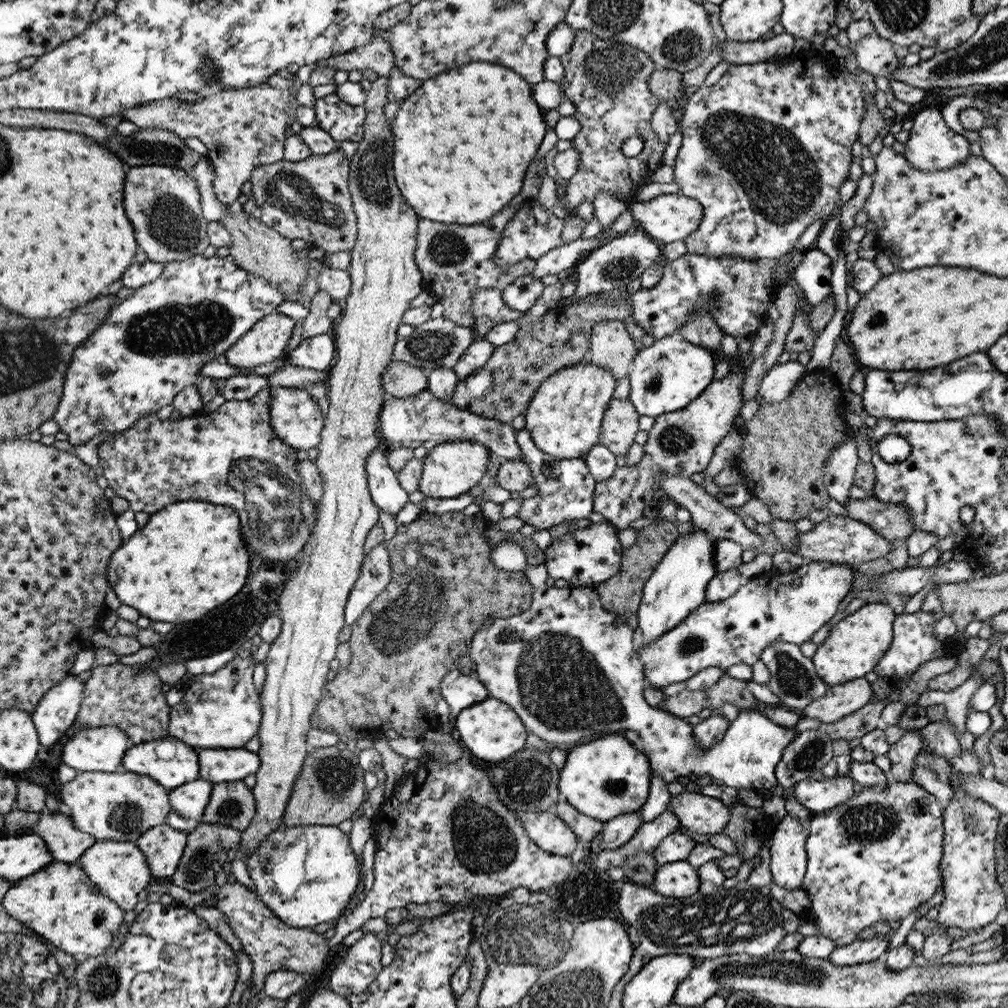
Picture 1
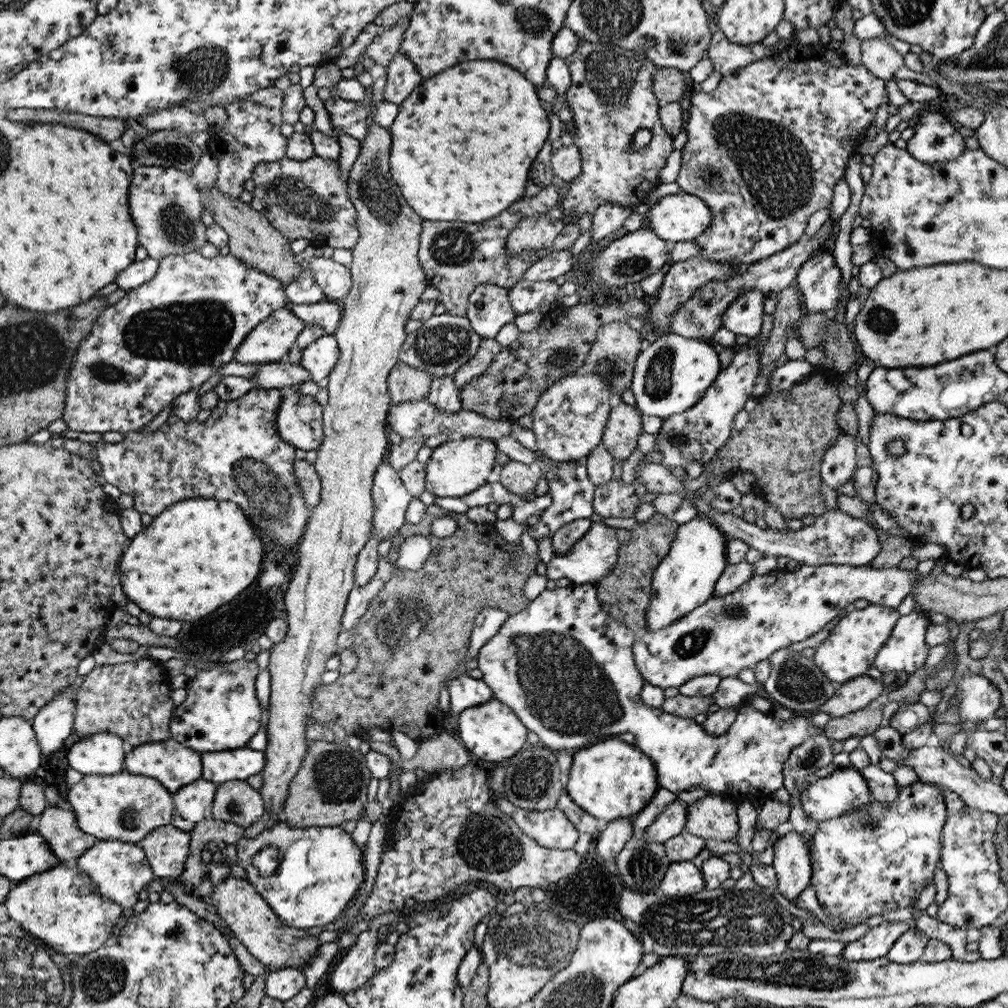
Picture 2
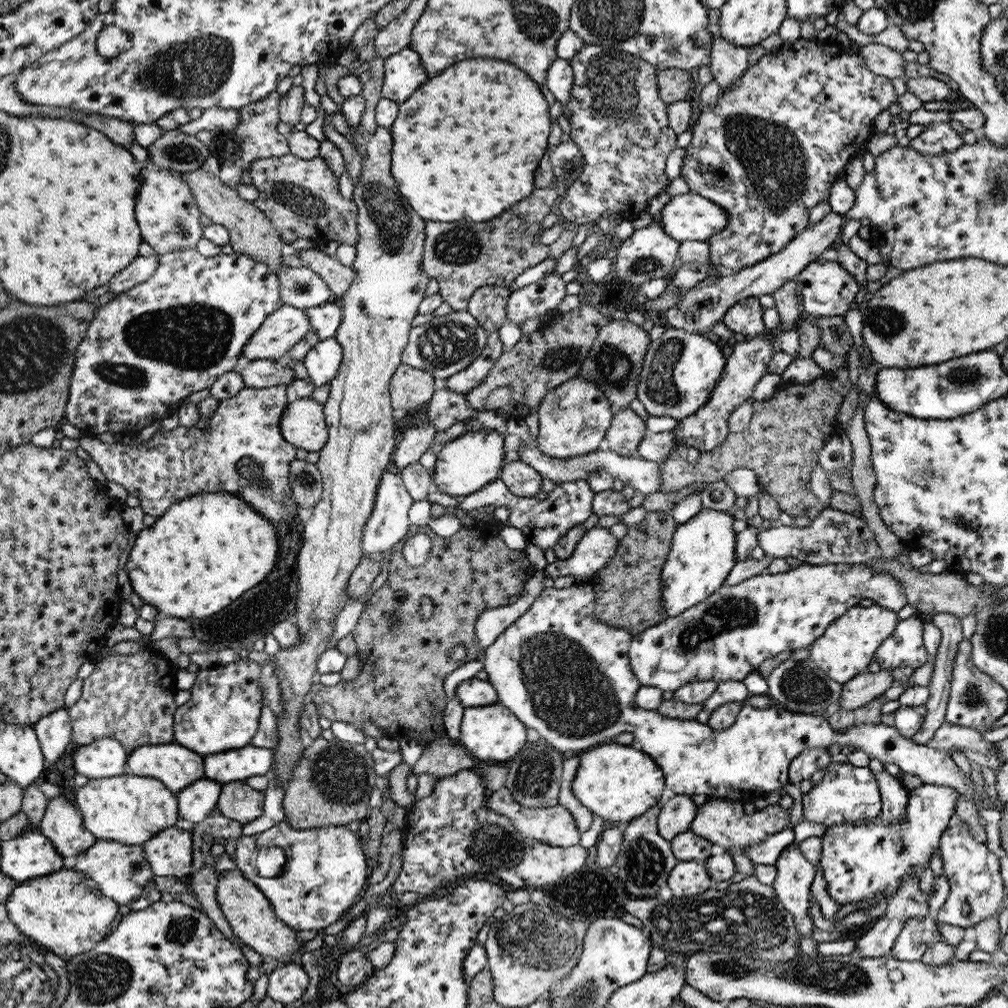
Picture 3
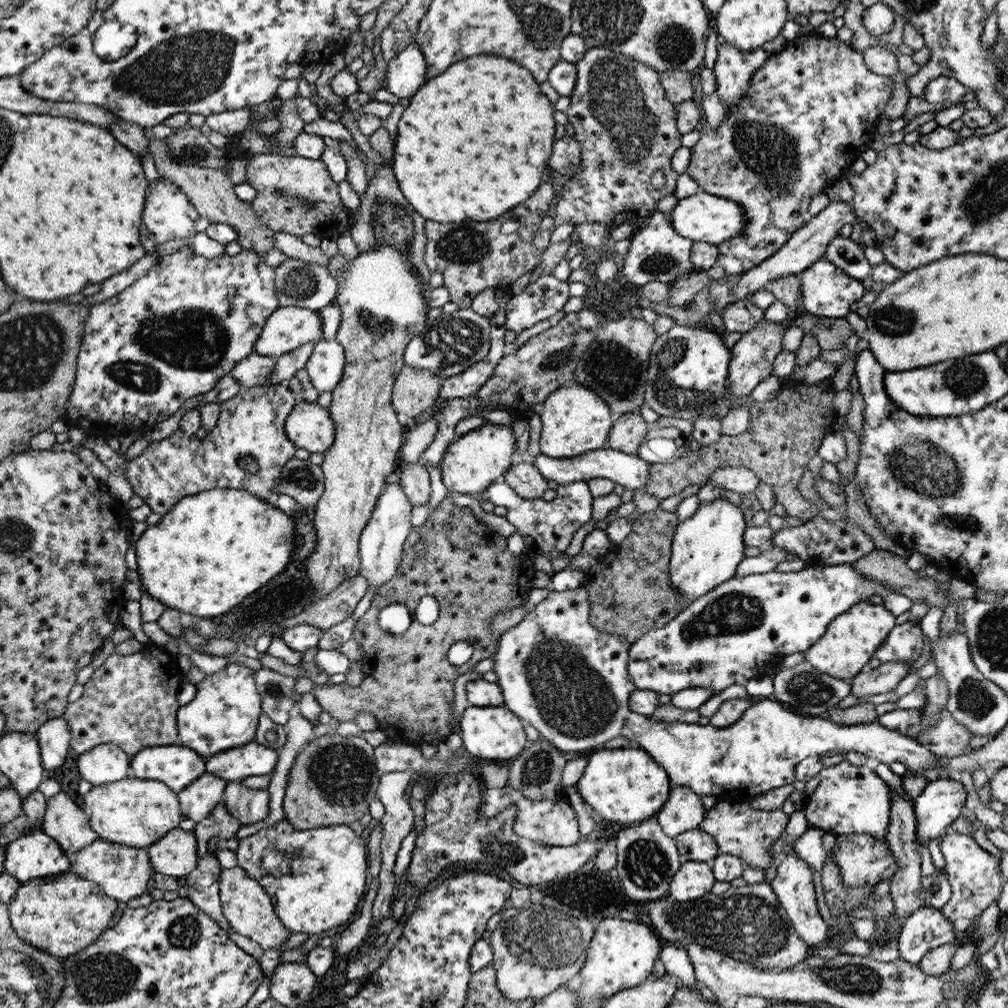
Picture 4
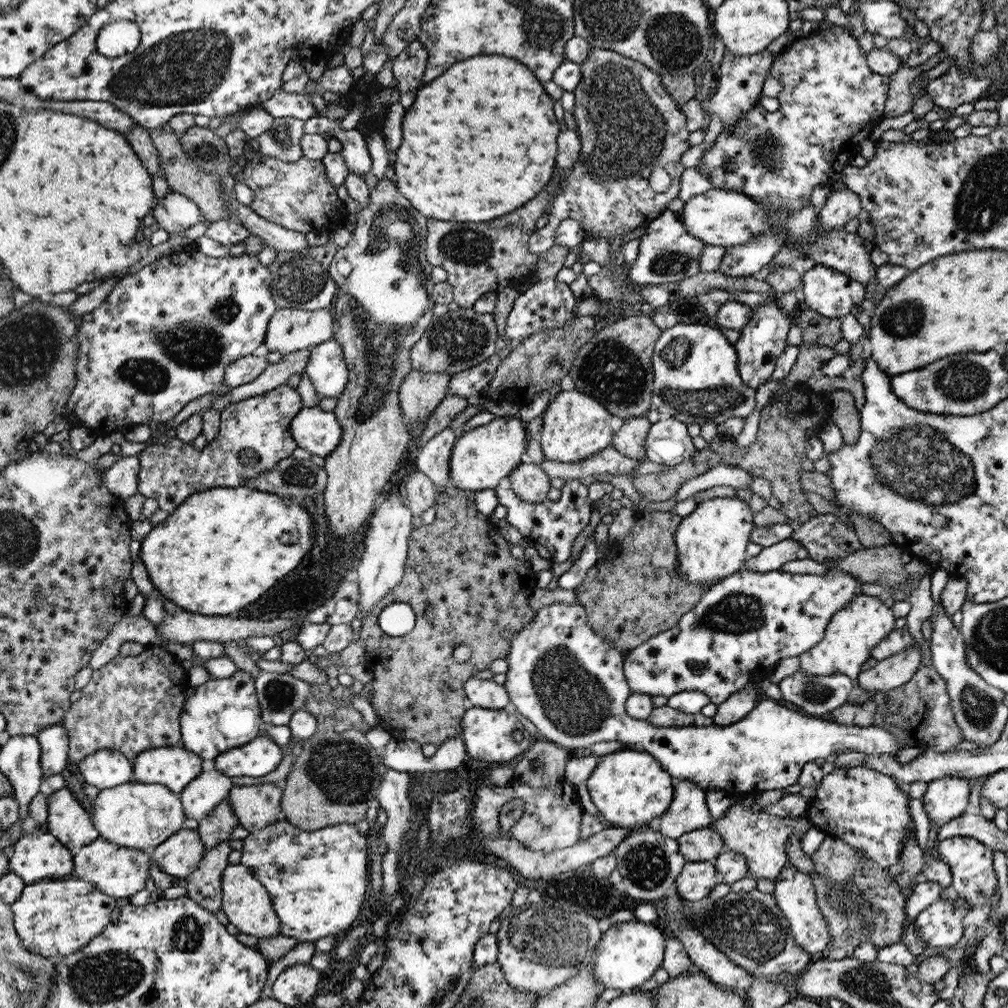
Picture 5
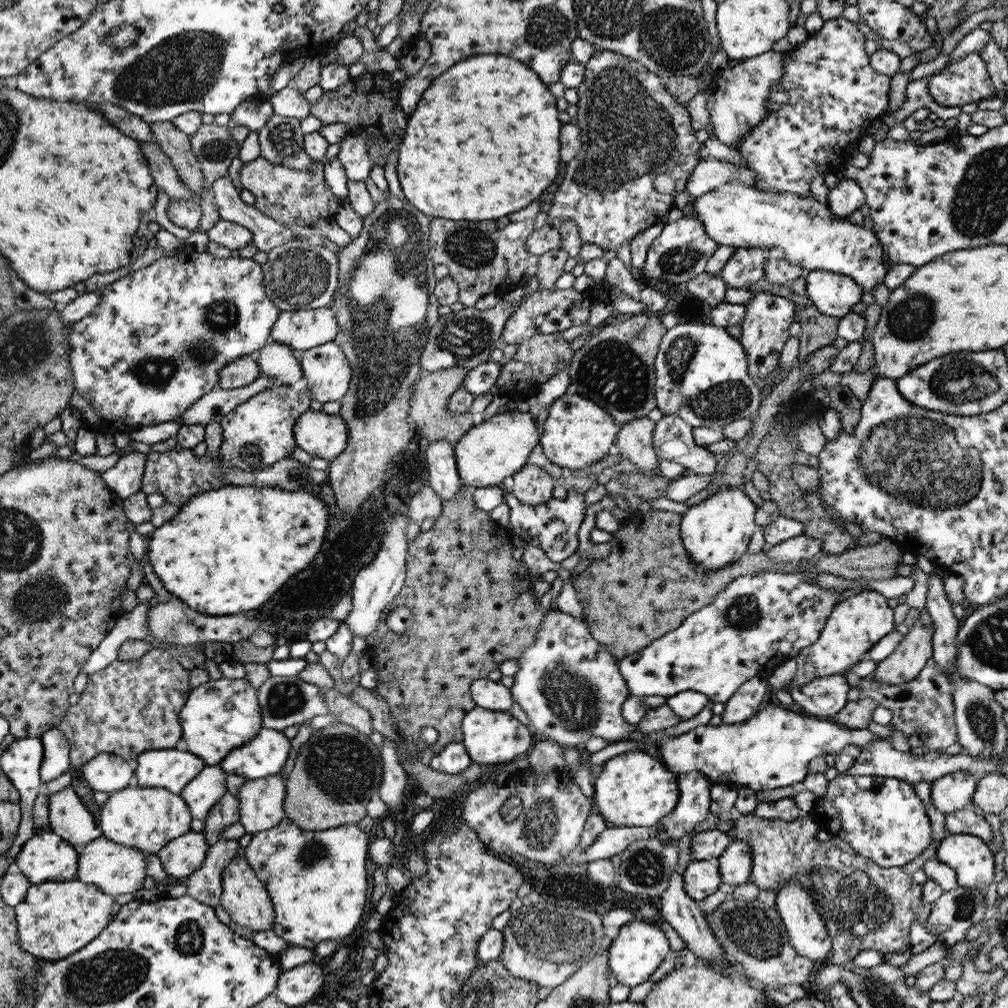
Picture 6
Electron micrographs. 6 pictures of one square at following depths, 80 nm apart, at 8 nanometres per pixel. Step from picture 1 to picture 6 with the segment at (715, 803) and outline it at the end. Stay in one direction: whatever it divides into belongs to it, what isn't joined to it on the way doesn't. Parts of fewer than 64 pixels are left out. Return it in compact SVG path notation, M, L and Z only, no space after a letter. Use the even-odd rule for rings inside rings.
M753 812L734 820L735 840L749 844L752 870L749 880L759 890L779 891L790 879L808 889L811 901L824 919L827 932L833 938L828 962L844 964L856 961L860 951L872 949L887 952L909 949L909 935L916 919L924 926L932 903L922 905L922 884L916 884L910 874L900 867L881 867L868 857L853 852L841 838L826 842L815 838L817 825L812 817L801 814L796 820L786 822L767 819Z

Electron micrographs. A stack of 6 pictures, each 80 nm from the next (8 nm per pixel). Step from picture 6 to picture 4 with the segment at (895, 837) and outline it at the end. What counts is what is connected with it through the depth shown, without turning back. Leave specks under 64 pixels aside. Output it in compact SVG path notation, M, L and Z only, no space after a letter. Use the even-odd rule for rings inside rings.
M847 760L837 765L823 767L819 772L818 788L807 796L803 812L810 826L836 835L870 835L886 839L891 813L892 793L890 786L866 765L854 766Z

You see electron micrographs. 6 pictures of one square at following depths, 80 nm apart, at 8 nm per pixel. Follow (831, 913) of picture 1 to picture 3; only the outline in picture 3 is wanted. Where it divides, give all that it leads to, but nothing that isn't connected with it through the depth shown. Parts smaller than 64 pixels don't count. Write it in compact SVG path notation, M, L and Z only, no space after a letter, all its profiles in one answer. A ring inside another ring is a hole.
M924 783L908 792L905 819L899 823L886 823L878 815L871 823L840 823L825 827L824 834L820 836L822 854L818 866L822 868L829 895L841 906L858 904L877 894L888 900L909 874L920 878L933 854L938 851L942 833L954 816L958 796L950 787Z

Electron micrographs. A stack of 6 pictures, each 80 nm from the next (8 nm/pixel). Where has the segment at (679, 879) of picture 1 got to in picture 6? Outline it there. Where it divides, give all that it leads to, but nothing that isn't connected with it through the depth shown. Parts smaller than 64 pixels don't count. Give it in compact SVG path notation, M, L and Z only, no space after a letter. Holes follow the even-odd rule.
M692 860L683 872L685 893L696 901L714 894L722 881L719 860Z

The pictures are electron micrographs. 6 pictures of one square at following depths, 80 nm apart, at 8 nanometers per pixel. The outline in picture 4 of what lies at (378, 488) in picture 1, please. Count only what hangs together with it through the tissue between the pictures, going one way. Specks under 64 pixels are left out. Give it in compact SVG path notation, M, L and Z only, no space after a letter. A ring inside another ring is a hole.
M397 479L389 481L382 495L379 496L375 512L360 539L360 556L362 557L360 573L368 579L369 586L374 585L379 589L397 573L400 559L403 557L404 543L413 527L410 523L411 509L411 502Z

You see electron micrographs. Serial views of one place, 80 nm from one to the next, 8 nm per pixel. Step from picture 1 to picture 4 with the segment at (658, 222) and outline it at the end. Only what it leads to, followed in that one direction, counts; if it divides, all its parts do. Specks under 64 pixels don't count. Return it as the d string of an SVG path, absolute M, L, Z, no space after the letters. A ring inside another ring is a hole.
M703 191L688 198L679 199L672 210L671 217L676 233L680 236L694 242L706 242L716 246L728 240L734 240L736 236L742 236L742 230L746 228L745 224L748 220L744 215L744 209L740 207L740 202Z

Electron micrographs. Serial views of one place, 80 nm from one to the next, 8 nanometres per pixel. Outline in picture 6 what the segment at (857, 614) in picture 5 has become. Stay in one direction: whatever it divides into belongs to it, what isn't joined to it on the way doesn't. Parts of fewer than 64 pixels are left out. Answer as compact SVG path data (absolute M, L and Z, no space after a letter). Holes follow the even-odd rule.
M870 589L863 590L843 601L840 601L835 609L830 613L825 627L820 633L820 638L816 643L802 649L800 653L796 653L796 662L798 668L794 678L782 690L790 694L790 686L798 684L798 686L806 686L814 680L824 678L832 675L846 675L848 669L852 669L854 665L864 659L864 655L878 643L878 641L889 632L895 629L895 609L888 607L887 598L882 596L879 592Z

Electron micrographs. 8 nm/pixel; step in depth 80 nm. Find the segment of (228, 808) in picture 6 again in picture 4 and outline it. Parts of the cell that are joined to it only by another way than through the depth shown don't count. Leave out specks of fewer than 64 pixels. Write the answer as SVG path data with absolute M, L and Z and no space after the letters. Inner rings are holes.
M218 803L210 816L197 822L192 830L198 837L199 858L207 855L210 838L220 838L220 841L232 838L242 826L243 824L227 811L223 803Z

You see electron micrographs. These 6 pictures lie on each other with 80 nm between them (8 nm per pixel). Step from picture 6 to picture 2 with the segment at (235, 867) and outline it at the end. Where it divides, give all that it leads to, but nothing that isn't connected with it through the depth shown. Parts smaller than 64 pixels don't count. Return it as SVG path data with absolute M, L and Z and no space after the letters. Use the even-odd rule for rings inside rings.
M228 876L213 886L210 900L228 930L257 958L269 973L283 968L300 968L318 952L318 937L310 936L306 929L288 927L281 917L268 906L250 881Z

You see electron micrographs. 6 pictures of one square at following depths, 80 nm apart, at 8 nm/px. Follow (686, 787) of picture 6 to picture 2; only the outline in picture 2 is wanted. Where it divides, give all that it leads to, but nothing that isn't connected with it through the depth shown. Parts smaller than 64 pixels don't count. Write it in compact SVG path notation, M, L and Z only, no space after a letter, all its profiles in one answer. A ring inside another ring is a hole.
M684 801L670 803L657 817L649 824L643 832L643 837L649 842L658 844L666 842L669 838L684 832L687 821L687 804Z

